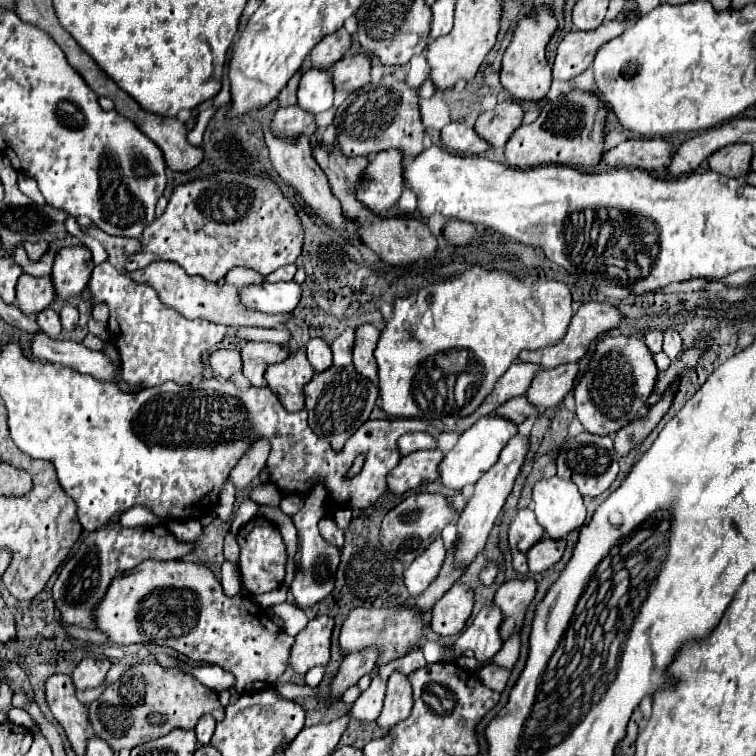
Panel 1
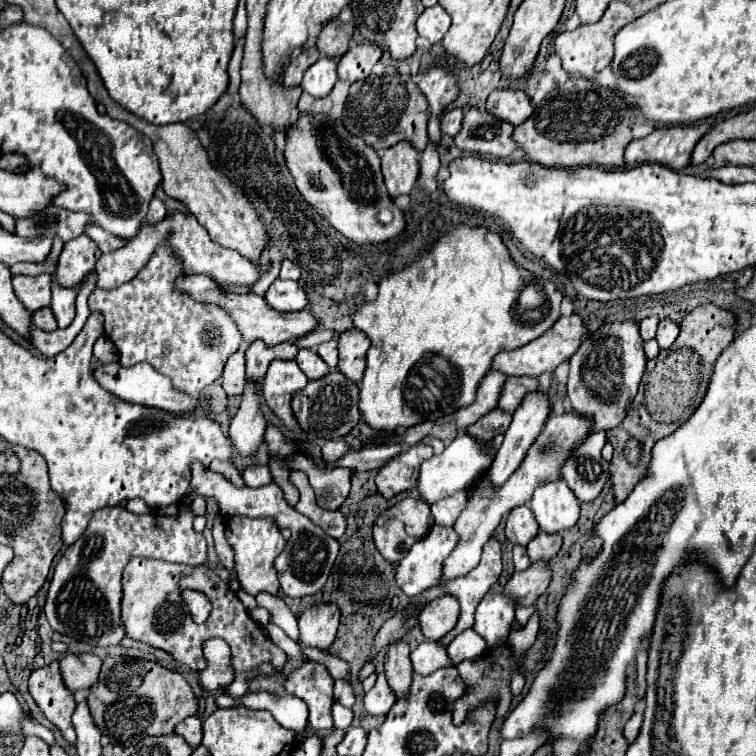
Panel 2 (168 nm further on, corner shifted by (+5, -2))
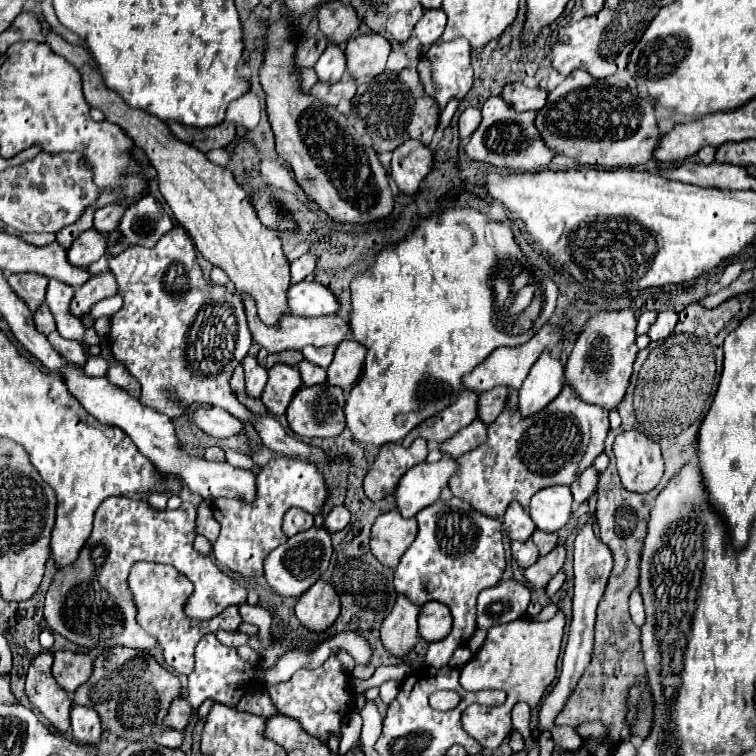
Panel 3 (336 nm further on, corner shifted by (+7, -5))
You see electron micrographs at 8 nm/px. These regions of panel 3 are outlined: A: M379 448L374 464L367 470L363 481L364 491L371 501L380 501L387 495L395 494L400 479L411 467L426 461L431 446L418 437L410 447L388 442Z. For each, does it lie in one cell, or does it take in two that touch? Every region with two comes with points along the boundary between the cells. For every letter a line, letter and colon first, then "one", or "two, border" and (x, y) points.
A: one

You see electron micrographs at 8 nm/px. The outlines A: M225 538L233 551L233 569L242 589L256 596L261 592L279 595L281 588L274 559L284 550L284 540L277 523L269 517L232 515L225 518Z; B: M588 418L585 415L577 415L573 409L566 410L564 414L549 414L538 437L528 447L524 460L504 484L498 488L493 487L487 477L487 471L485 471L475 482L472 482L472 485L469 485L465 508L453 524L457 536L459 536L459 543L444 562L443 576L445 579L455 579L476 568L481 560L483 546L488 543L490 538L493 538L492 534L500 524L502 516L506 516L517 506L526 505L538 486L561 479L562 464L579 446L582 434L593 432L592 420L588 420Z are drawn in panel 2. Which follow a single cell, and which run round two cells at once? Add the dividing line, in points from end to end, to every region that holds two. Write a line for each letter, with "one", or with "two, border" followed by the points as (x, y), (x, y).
A: one
B: one

